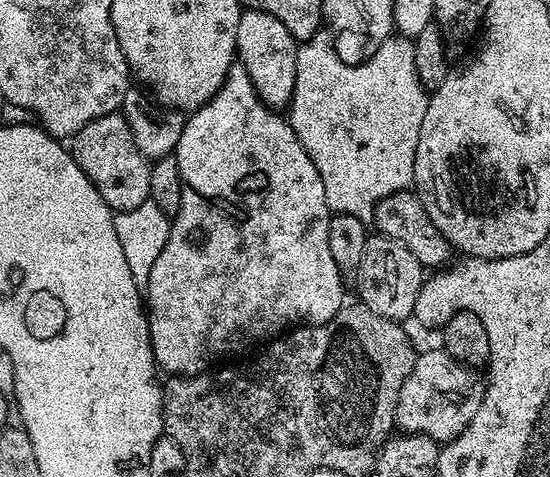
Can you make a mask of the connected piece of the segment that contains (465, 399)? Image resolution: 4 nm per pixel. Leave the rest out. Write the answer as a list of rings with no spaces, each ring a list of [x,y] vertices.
[[[443,349],[421,350],[414,369],[410,369],[410,377],[402,385],[402,393],[398,393],[396,427],[409,435],[425,435],[441,445],[449,443],[470,425],[474,413],[478,413],[478,405],[482,405],[485,390],[479,370],[454,361]]]

